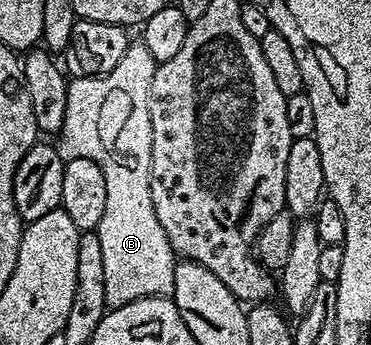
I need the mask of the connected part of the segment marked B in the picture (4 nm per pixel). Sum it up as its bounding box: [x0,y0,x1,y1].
[58,42,178,309]

